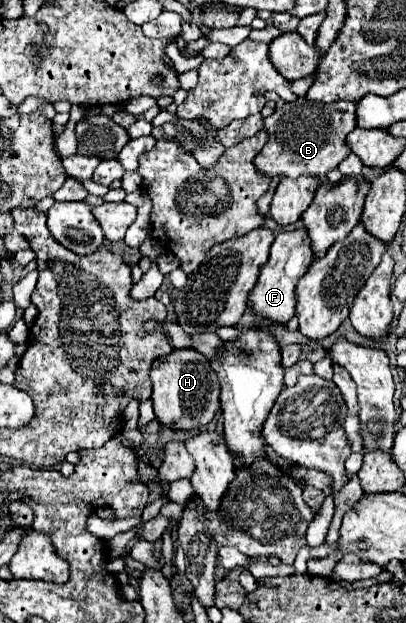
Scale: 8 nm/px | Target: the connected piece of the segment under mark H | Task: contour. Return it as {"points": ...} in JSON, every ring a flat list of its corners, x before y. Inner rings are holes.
{"points":[[173,350,151,368,153,410,161,426,171,430,195,430,207,426,219,408,219,380,211,364,197,350]]}

